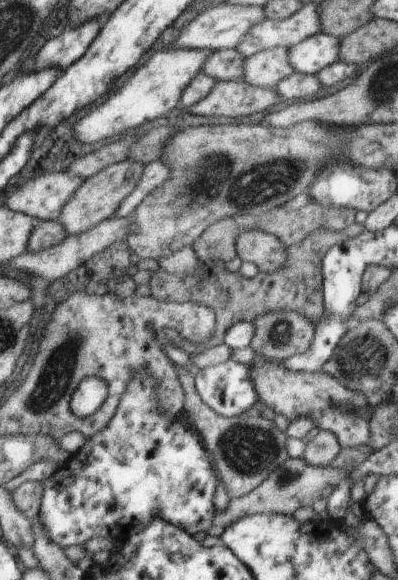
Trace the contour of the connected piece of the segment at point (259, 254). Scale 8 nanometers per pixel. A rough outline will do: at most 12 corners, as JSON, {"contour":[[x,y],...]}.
{"contour":[[260,230],[236,238],[237,256],[261,273],[282,270],[286,248]]}

